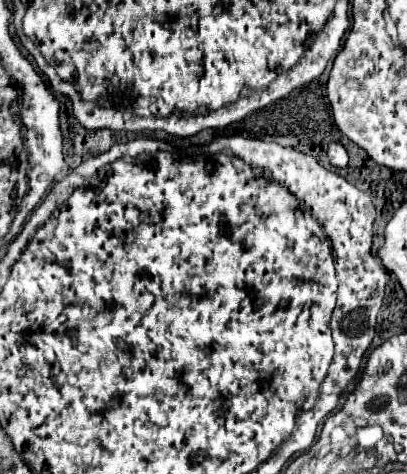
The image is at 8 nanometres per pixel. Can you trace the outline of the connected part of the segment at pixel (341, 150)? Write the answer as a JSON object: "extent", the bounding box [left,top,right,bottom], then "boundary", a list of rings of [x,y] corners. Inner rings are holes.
{"extent":[328,142,348,168],"boundary":[[[332,142],[328,146],[328,160],[332,166],[336,168],[344,168],[348,164],[348,154],[346,154],[346,148],[340,144],[340,142]]]}

